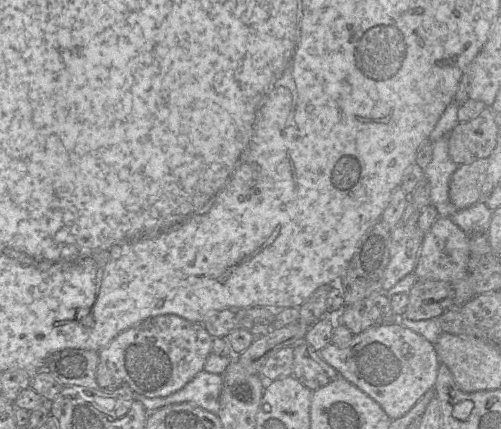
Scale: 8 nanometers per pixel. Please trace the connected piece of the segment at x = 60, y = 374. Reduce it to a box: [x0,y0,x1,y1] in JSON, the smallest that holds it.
[44,348,99,392]

